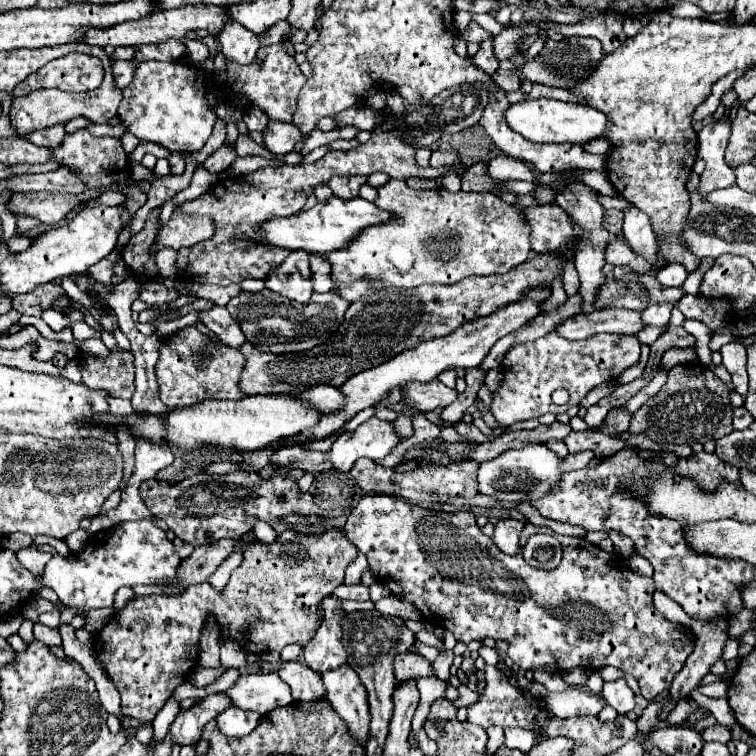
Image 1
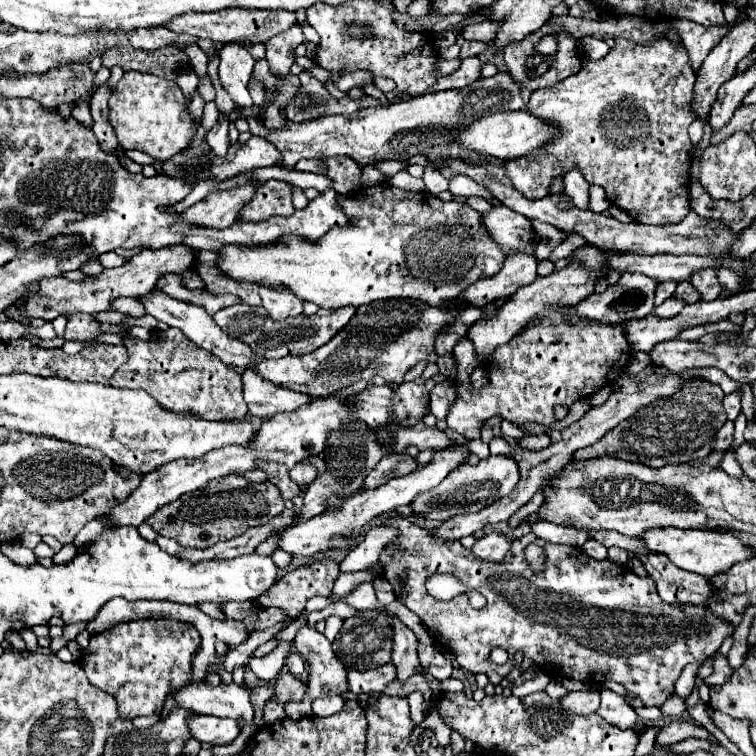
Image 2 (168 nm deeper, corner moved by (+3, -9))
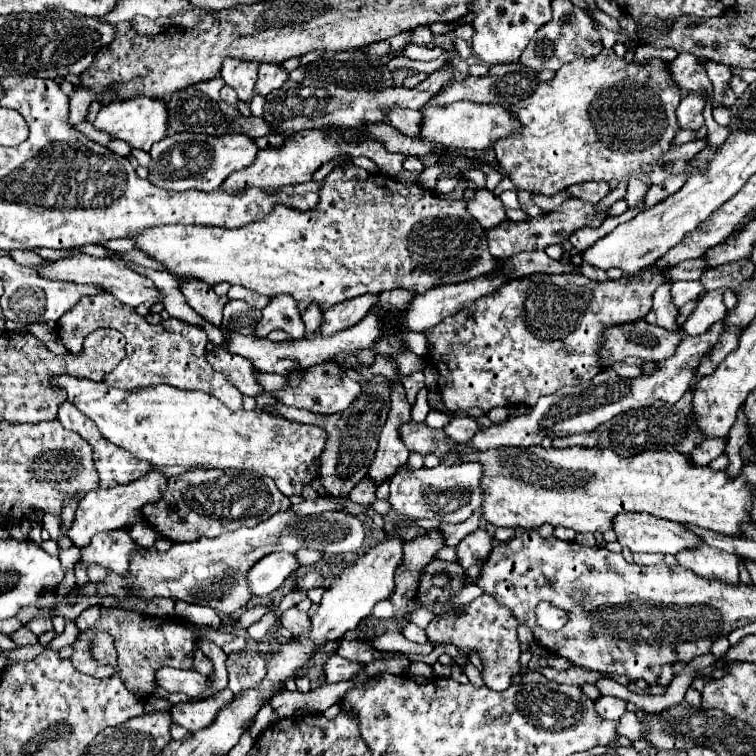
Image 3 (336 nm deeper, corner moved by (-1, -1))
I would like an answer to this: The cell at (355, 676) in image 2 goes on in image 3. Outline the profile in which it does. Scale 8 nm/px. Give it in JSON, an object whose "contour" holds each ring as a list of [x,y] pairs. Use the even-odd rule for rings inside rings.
{"contour":[[[336,652],[326,660],[324,664],[324,676],[326,682],[342,682],[342,680],[352,680],[364,666],[362,664],[354,664],[342,656],[338,656]]]}

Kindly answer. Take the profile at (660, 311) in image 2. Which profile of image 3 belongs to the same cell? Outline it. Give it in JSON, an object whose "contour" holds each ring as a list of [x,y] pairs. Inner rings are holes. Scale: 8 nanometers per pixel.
{"contour":[[[674,282],[672,284],[672,300],[676,308],[682,308],[686,302],[698,298],[702,294],[702,284],[700,282]]]}

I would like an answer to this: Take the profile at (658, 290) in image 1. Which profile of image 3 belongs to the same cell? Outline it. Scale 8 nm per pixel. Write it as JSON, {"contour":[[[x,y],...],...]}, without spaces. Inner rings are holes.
{"contour":[[[746,258],[746,260],[738,260],[734,264],[724,264],[724,266],[718,266],[718,268],[708,268],[700,276],[700,284],[704,286],[704,290],[716,290],[716,288],[736,290],[736,286],[744,278],[750,278],[752,272],[754,272],[754,266],[752,266],[750,258]]]}

